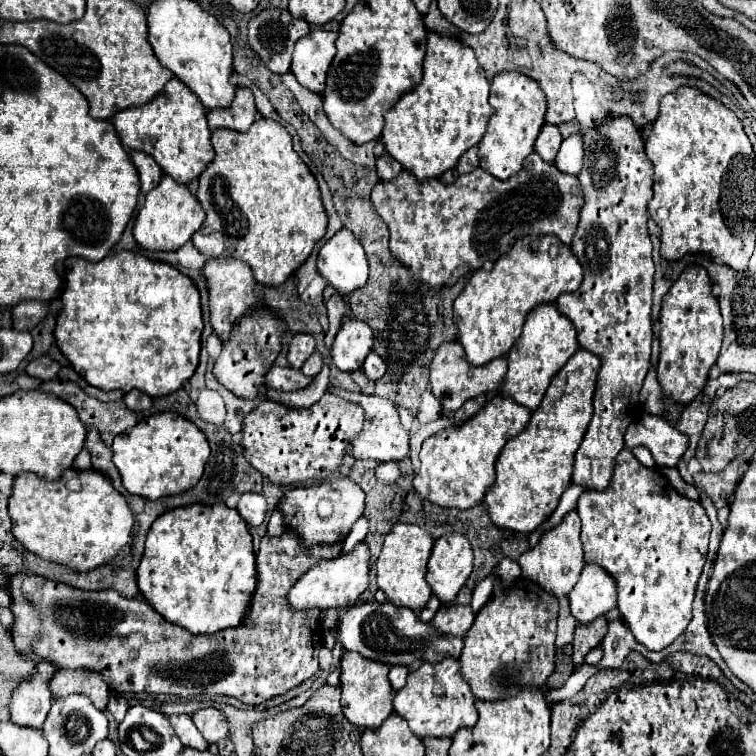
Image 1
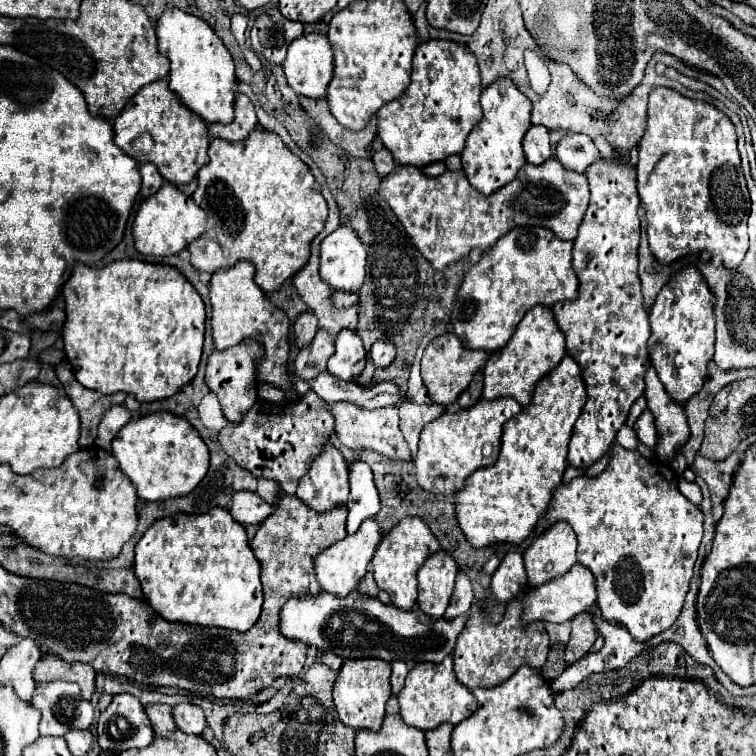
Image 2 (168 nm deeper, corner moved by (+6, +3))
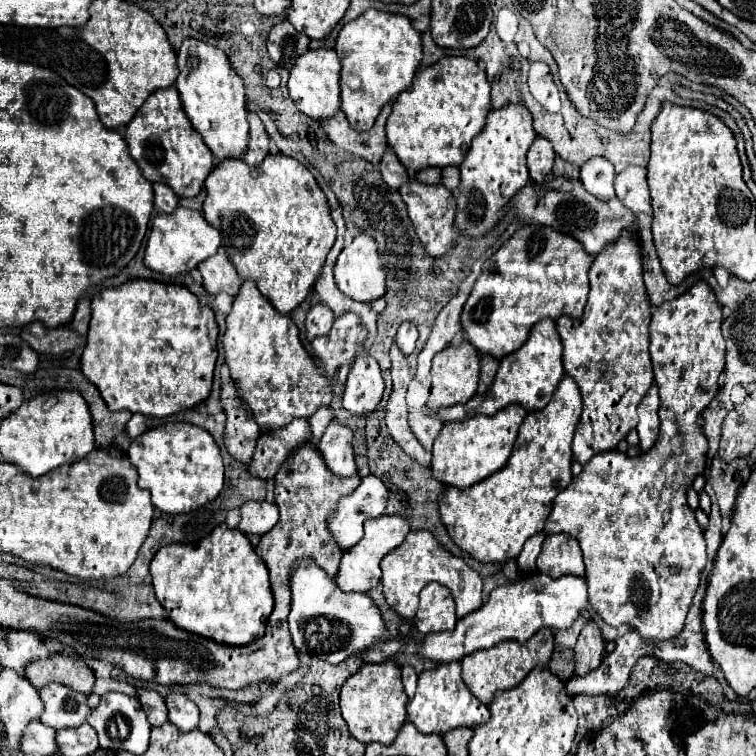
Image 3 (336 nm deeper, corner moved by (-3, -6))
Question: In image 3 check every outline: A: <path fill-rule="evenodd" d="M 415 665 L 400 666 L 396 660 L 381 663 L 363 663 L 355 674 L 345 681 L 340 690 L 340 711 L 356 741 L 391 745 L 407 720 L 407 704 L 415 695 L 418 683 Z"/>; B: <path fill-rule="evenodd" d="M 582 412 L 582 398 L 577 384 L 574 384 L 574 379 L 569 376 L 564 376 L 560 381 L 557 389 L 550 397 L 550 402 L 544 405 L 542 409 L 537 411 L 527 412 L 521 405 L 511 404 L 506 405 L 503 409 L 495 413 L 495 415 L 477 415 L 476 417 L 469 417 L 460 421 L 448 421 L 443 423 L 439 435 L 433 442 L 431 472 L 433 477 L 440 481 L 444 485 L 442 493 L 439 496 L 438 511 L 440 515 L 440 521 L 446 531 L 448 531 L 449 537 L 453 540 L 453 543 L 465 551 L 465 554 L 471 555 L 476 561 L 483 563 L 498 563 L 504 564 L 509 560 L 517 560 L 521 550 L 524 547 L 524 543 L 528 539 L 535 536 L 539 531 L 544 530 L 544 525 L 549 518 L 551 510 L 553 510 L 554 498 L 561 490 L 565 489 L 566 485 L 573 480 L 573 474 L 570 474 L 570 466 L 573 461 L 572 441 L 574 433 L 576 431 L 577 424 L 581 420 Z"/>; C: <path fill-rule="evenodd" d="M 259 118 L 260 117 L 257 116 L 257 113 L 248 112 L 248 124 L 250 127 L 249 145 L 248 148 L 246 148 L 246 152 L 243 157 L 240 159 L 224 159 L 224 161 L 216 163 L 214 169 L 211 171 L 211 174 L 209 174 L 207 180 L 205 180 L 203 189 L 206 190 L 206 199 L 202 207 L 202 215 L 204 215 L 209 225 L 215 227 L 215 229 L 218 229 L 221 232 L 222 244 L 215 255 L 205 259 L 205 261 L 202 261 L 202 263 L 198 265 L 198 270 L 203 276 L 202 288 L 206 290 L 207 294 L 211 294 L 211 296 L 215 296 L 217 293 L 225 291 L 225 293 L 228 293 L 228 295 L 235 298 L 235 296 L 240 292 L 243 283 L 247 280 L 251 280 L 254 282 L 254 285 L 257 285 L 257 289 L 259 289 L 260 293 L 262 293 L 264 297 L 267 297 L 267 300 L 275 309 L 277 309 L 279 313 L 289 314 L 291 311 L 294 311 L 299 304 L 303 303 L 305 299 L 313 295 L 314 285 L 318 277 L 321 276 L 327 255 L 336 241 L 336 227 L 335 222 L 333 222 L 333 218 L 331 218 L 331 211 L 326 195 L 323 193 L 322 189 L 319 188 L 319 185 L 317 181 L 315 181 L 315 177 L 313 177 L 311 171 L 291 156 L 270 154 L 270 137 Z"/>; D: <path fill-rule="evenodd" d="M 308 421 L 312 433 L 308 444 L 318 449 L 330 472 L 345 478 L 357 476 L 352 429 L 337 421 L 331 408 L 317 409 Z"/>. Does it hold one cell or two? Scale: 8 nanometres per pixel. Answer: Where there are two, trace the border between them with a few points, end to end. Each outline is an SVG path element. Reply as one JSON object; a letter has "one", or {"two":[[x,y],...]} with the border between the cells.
{"A":{"two":[[400,666],[402,686],[409,699]]},"B":{"two":[[528,412],[520,424],[509,458],[499,470],[465,488],[444,486]]},"C":{"two":[[270,154],[256,166],[249,165],[242,157]]},"D":{"two":[[333,417],[321,433],[320,440],[317,443],[318,448]]}}

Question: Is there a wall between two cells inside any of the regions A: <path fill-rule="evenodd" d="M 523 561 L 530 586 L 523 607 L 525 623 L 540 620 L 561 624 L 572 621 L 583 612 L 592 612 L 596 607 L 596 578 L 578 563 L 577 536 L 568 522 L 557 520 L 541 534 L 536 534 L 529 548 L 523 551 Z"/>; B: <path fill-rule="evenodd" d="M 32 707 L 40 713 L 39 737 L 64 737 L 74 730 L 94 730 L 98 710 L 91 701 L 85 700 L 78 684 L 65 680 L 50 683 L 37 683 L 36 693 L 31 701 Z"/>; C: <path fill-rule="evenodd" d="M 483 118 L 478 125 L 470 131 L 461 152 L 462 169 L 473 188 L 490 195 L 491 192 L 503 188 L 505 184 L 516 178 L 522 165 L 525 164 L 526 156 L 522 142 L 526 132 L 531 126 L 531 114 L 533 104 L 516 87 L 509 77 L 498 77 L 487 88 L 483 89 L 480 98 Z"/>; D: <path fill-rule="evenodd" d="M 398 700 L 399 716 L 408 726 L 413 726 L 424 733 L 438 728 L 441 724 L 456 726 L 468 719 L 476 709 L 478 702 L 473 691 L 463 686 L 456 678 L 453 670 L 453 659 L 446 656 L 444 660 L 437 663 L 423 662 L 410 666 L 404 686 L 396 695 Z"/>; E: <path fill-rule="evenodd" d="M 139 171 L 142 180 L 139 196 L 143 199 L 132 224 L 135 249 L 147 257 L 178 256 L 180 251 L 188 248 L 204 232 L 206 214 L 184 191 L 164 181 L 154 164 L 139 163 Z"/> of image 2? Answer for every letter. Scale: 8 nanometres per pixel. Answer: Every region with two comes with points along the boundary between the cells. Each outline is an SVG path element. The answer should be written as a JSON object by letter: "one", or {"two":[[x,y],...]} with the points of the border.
{"A":{"two":[[577,563],[572,565],[560,577],[552,578],[543,584],[530,587]]},"B":"one","C":"one","D":"one","E":{"two":[[165,181],[157,191],[143,198]]}}

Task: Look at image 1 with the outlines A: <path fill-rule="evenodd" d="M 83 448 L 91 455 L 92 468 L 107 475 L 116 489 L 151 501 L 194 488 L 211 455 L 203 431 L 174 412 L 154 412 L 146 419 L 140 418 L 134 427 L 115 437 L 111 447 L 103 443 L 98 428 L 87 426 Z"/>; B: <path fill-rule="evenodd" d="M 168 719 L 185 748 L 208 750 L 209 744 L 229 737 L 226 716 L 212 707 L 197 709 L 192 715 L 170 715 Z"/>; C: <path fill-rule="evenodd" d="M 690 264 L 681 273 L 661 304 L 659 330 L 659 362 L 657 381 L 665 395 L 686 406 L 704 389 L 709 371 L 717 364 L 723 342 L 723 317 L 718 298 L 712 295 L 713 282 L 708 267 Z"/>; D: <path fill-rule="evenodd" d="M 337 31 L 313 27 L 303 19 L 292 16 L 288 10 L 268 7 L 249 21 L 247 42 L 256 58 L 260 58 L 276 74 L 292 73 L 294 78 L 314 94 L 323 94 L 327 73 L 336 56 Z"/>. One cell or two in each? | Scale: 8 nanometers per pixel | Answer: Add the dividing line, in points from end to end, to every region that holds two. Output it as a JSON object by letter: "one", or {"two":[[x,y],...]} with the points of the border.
{"A":{"two":[[111,447],[111,461],[117,468],[120,482],[125,492]]},"B":{"two":[[190,715],[197,731],[209,743]]},"C":"one","D":{"two":[[311,30],[294,44],[289,71]]}}

